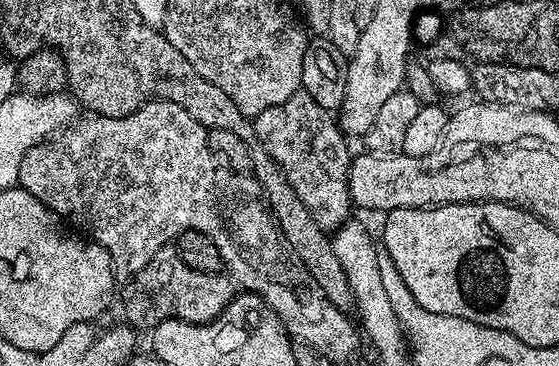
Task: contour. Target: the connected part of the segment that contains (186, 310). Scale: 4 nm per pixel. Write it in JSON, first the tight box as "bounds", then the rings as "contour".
{"bounds":[123,246,238,329],"contour":[[[175,246],[163,247],[138,274],[123,284],[124,315],[133,328],[151,329],[162,321],[181,319],[187,323],[211,323],[232,304],[238,287],[227,274],[198,273],[178,257]]]}

